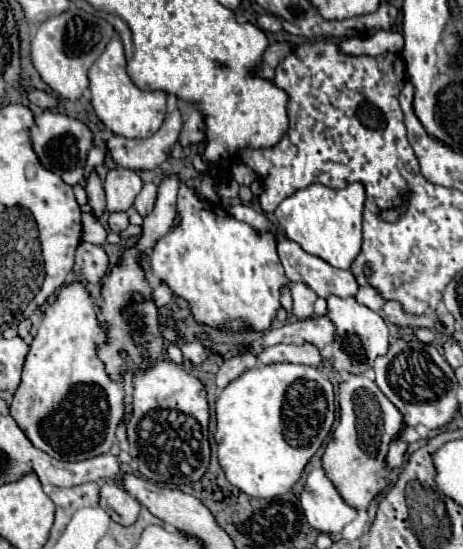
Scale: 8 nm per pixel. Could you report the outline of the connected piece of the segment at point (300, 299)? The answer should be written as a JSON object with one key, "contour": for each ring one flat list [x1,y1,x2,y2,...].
{"contour":[[293,283,291,297,293,297,293,315,297,319,307,319,313,315,313,303,315,303,317,295,313,293,313,289,309,289,309,285]]}

